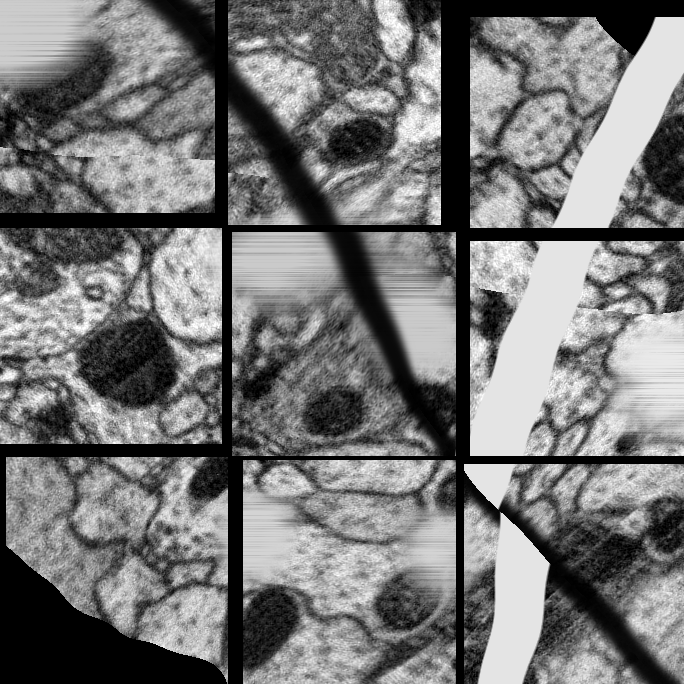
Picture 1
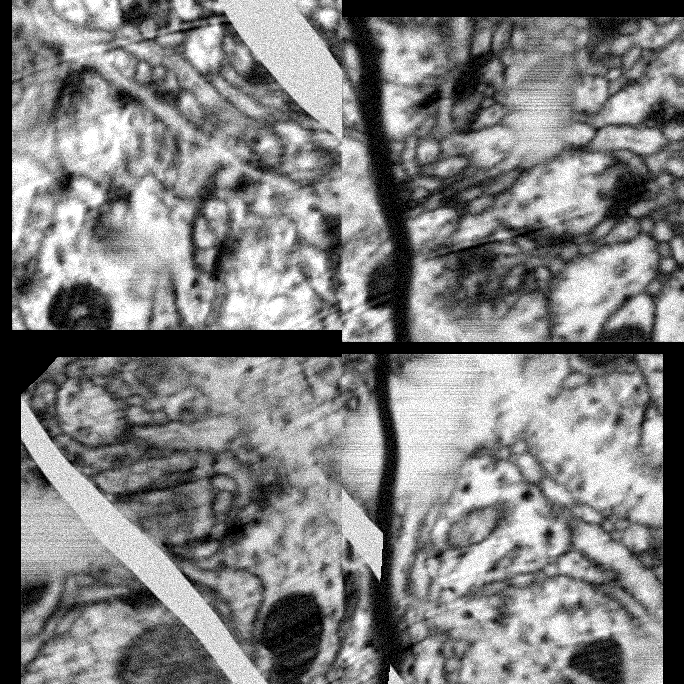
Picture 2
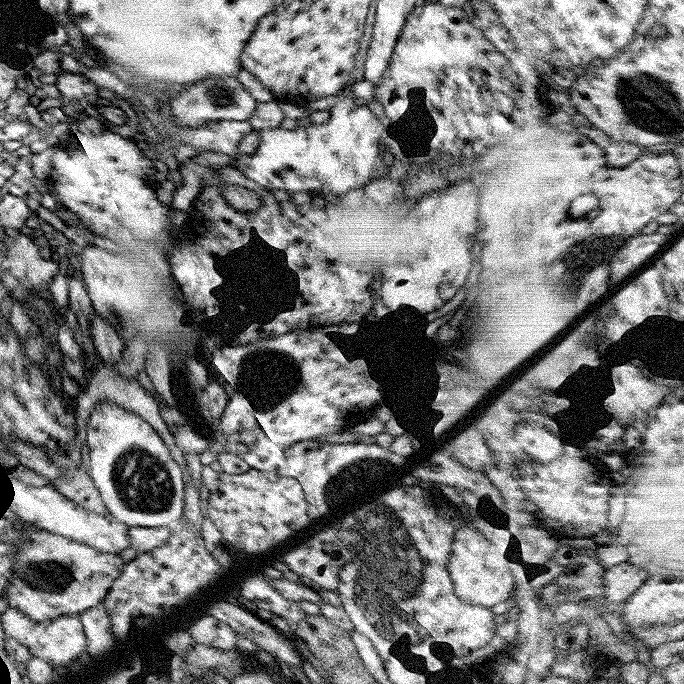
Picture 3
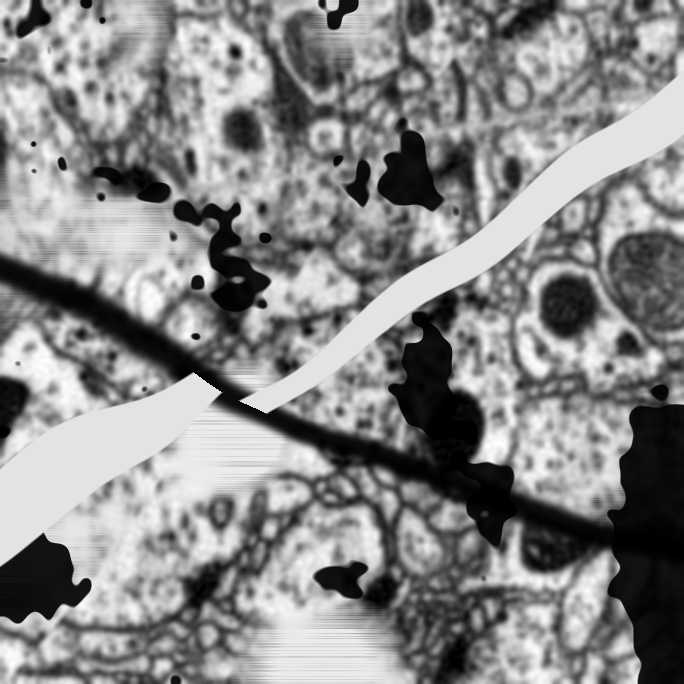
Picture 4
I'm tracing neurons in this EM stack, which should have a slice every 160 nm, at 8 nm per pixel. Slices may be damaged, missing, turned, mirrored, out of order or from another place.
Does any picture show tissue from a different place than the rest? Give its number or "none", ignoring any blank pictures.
1

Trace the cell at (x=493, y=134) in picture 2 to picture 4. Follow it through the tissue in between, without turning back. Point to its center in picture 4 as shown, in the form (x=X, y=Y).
(x=418, y=549)

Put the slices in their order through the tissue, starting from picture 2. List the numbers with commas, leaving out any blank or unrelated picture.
2, 3, 4

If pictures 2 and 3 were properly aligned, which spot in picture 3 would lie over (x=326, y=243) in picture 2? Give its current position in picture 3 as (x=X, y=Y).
(x=575, y=278)

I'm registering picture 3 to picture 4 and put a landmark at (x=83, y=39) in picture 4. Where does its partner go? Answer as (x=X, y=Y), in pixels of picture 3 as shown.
(x=668, y=84)

